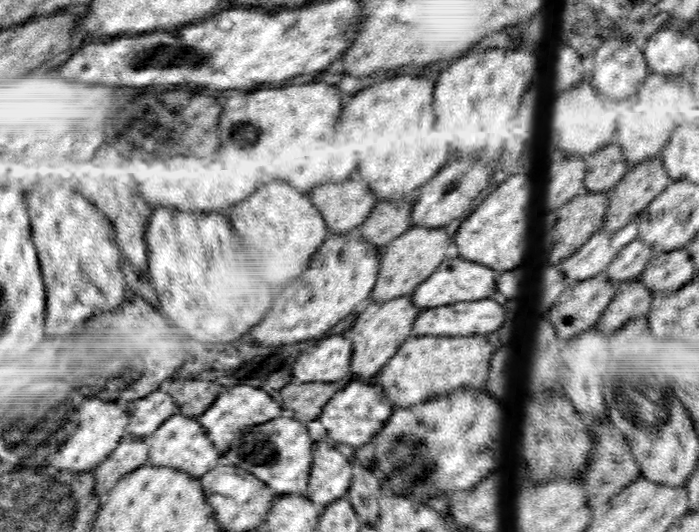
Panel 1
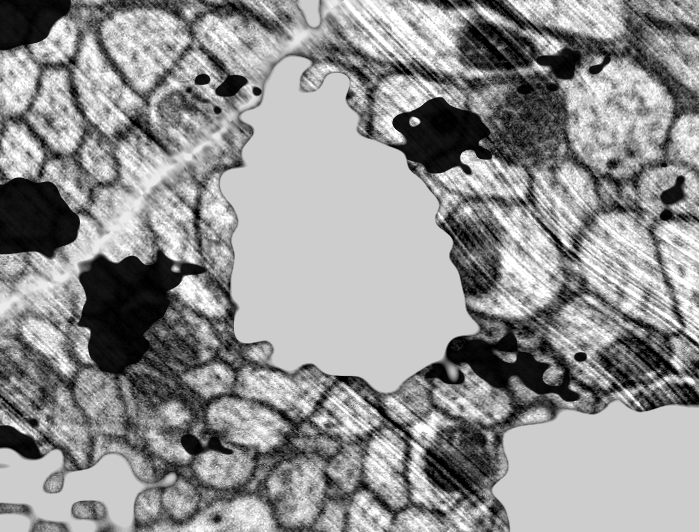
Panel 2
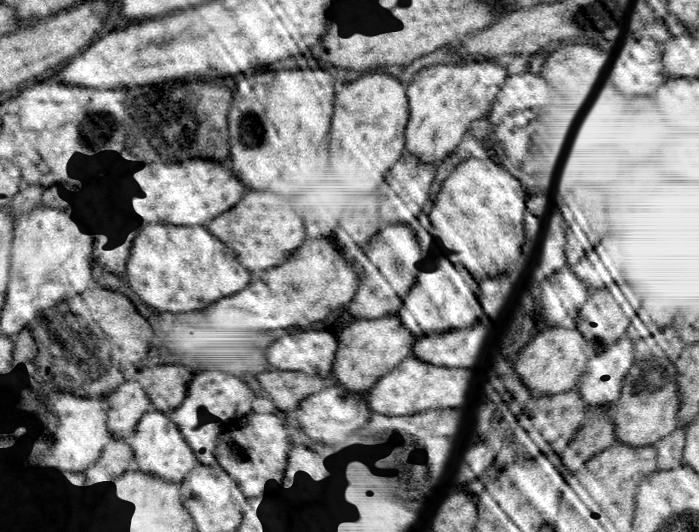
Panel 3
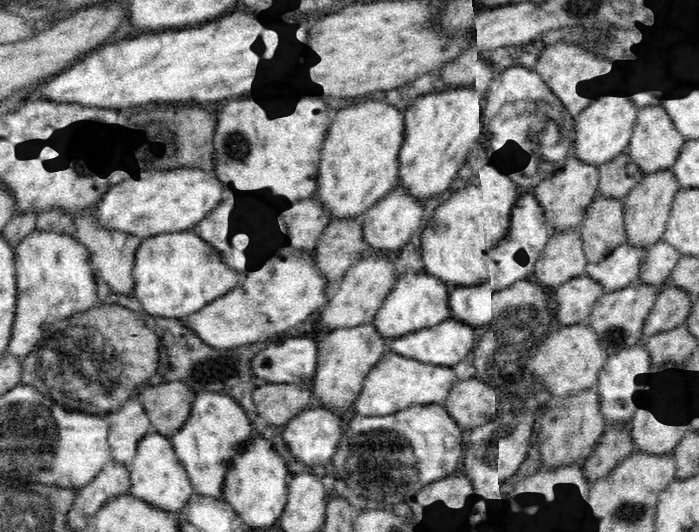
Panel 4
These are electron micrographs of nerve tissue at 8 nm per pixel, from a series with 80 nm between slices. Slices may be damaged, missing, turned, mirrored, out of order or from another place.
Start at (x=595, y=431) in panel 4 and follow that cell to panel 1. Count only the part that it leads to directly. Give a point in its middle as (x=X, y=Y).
(x=555, y=434)

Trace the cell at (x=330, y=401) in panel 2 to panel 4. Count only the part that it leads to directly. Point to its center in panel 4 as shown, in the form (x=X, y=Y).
(x=313, y=437)

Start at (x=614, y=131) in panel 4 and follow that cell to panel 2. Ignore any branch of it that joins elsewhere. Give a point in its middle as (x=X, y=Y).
(x=101, y=95)

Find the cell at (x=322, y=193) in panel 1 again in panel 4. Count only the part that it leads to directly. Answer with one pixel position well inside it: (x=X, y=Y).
(x=307, y=221)

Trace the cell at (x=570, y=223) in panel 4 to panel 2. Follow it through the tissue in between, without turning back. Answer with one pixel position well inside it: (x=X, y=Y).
(x=143, y=166)

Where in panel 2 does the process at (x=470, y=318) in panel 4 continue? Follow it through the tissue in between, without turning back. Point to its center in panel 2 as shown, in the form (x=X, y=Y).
(x=173, y=213)

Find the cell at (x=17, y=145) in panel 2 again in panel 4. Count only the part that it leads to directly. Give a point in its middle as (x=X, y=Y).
(x=697, y=166)

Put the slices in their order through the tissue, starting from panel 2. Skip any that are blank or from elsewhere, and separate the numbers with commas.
2, 1, 3, 4

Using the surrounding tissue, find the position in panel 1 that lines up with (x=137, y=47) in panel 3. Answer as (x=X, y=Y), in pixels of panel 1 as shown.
(x=121, y=59)

